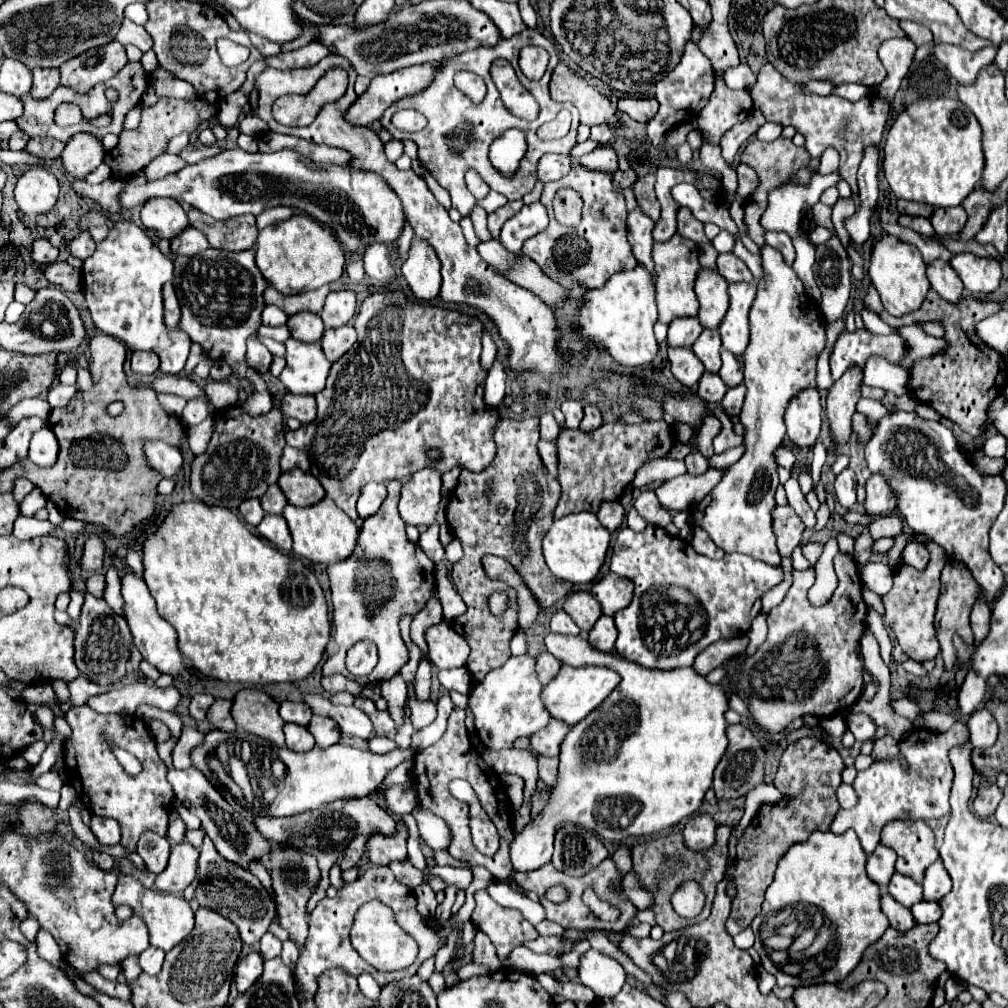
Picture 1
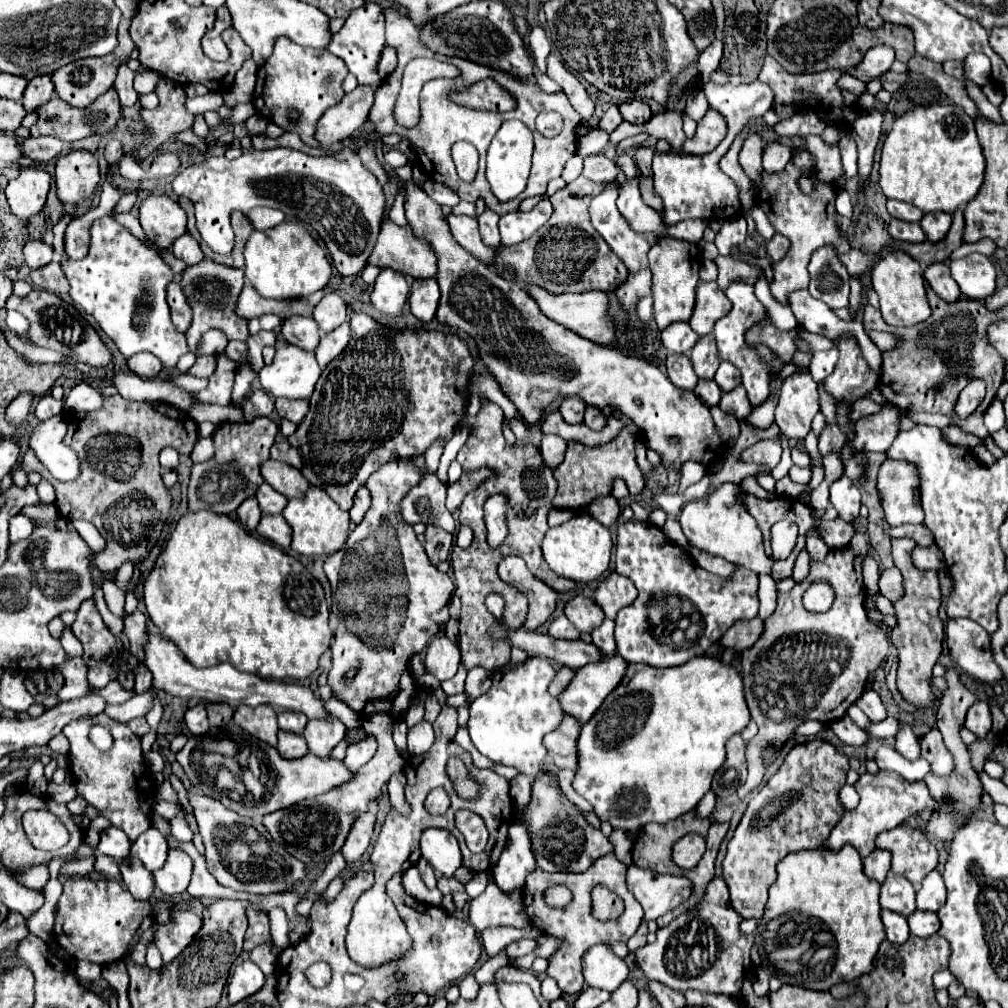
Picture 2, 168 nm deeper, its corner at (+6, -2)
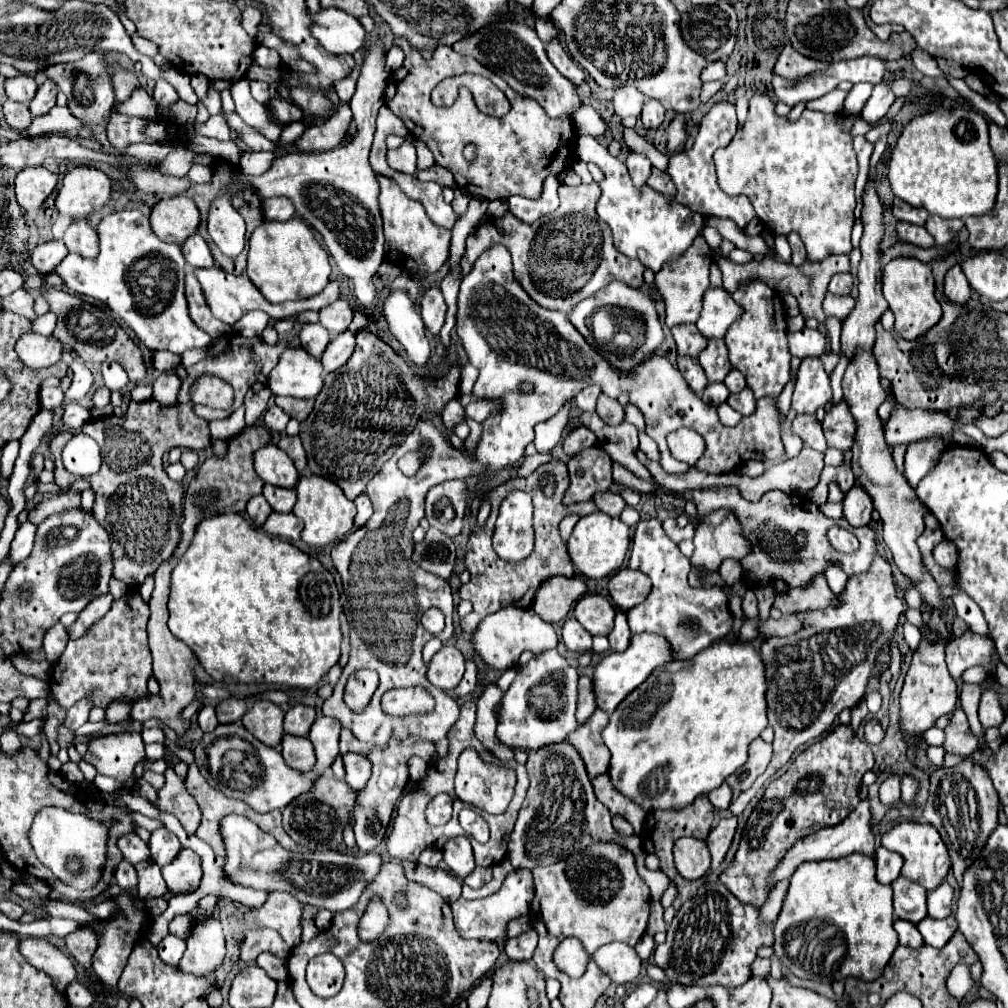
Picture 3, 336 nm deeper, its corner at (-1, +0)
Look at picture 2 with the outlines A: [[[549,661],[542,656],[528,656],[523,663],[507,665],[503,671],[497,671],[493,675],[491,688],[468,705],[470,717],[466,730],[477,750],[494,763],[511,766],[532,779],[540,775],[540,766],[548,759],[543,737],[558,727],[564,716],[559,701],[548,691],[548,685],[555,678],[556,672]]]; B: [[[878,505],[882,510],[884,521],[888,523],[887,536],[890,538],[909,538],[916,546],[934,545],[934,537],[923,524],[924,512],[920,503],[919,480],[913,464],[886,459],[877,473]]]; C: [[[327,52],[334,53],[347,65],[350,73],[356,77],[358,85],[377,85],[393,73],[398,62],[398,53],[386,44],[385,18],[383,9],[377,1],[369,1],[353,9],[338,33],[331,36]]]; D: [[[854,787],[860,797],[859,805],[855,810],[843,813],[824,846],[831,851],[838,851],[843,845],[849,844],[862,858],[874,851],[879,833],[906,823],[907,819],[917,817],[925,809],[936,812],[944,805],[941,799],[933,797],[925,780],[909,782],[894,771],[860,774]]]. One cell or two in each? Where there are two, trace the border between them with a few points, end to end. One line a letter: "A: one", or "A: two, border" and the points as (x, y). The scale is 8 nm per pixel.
A: one
B: two, border (922, 524), (904, 523), (889, 526)
C: two, border (385, 43), (380, 50), (376, 62), (376, 72), (382, 79)
D: one

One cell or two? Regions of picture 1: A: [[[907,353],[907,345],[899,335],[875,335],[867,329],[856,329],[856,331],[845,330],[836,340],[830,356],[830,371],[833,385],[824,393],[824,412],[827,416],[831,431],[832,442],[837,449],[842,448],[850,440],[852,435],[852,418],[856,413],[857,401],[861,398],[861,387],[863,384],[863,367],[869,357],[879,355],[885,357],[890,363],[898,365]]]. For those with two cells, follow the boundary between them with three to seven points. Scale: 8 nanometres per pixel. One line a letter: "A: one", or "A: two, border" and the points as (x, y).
A: two, border (862, 367), (851, 365), (834, 382)

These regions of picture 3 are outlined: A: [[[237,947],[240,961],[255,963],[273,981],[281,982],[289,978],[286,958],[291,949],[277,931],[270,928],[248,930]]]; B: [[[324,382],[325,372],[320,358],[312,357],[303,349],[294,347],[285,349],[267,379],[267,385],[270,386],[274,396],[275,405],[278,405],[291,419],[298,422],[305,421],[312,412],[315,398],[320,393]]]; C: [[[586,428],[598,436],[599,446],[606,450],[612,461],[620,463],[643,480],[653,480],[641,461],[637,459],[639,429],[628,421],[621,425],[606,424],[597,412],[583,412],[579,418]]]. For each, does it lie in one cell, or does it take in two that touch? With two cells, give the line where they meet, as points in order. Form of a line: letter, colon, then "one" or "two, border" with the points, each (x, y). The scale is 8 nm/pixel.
A: two, border (285, 960), (270, 951), (265, 951), (255, 962)
B: two, border (274, 397), (276, 395), (284, 395), (299, 399), (314, 398)
C: one

